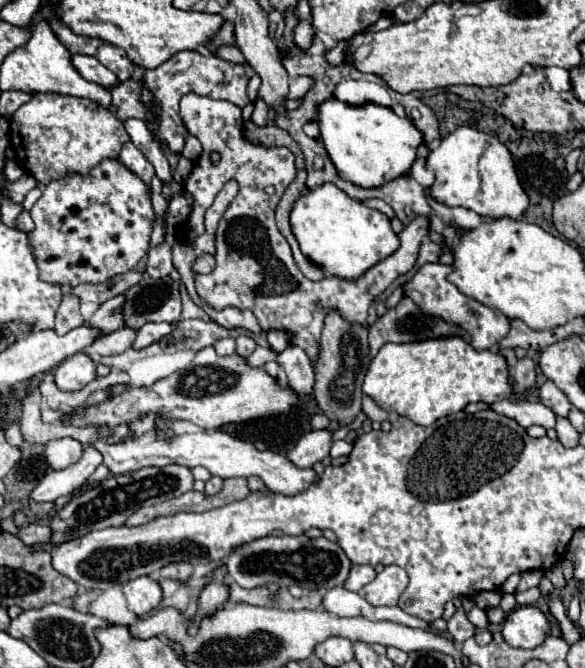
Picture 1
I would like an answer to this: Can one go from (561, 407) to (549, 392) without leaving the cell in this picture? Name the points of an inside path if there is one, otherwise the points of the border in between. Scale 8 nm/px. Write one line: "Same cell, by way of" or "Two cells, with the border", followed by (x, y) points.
Same cell, by way of (560, 396)

